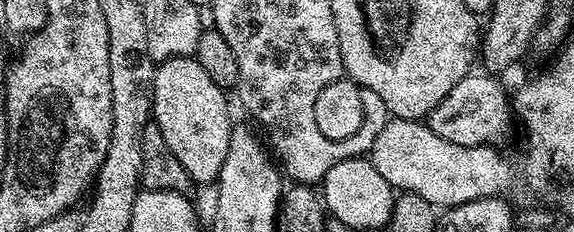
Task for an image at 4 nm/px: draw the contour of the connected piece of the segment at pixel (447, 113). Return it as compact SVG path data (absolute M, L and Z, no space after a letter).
M476 71L471 75L464 77L462 83L457 83L450 95L446 95L446 99L442 99L442 103L438 103L432 111L428 113L426 123L430 127L430 131L434 131L434 135L442 135L442 139L446 139L450 143L458 143L462 147L474 147L475 145L491 145L495 146L496 141L500 141L508 133L512 121L514 125L514 114L510 104L509 90L504 90L499 85L497 78L492 75L485 75L483 72Z

